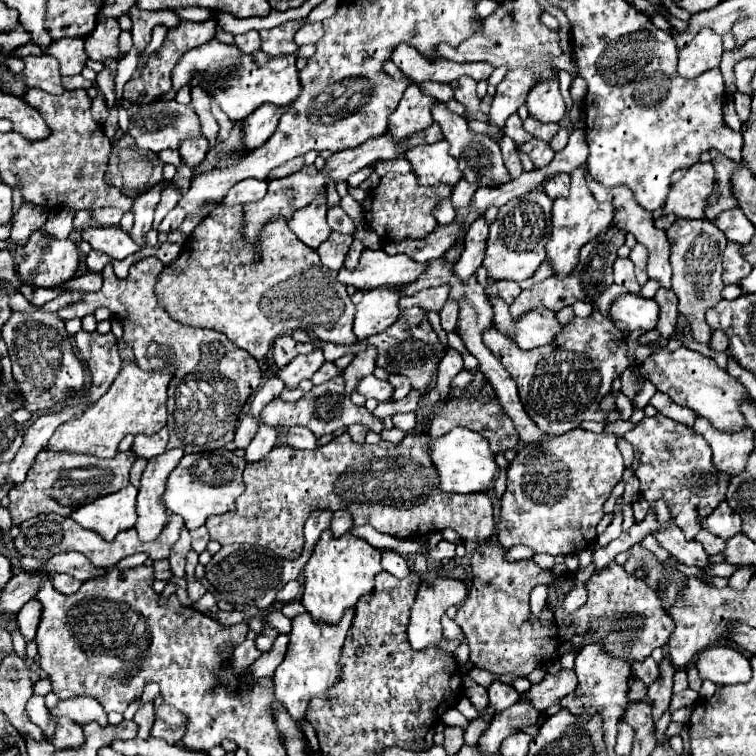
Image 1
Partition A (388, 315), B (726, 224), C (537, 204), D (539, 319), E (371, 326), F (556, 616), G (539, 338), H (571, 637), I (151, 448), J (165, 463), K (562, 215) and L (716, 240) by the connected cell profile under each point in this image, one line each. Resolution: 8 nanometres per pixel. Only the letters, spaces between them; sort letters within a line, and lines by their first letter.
A E
B
C
D G
F H
I
J
K
L

